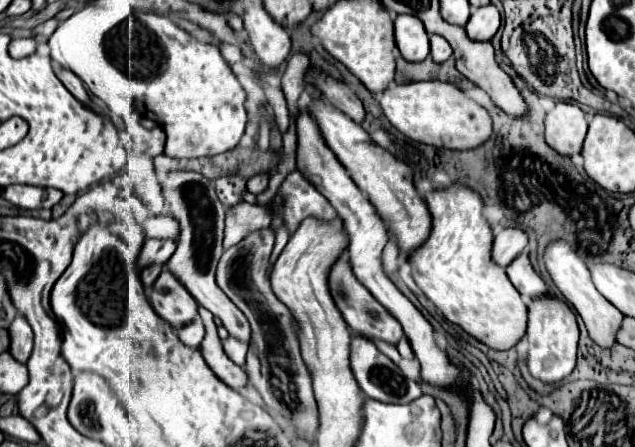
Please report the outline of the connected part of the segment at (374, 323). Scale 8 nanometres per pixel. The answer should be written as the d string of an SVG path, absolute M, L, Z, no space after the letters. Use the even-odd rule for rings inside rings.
M340 257L338 263L332 267L330 271L330 293L334 297L334 303L338 305L338 309L342 311L346 323L350 325L350 329L354 333L358 333L360 337L366 337L366 339L380 339L380 341L386 341L390 345L398 345L398 341L402 339L402 327L398 325L398 321L394 317L390 317L390 313L372 297L372 293L354 277L352 269L350 269L350 263L348 263L348 257Z

